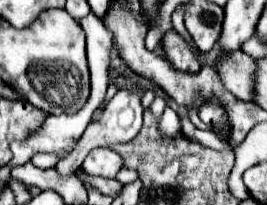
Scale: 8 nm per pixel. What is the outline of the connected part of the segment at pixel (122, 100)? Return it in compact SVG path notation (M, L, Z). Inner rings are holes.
M125 89L117 91L115 97L113 97L113 99L109 101L109 105L105 107L105 111L101 113L99 121L89 123L89 127L87 127L85 133L81 135L77 147L73 149L73 153L71 153L67 159L59 161L59 163L55 165L55 169L61 171L61 175L75 173L75 171L81 167L85 155L87 155L93 147L113 147L113 145L119 145L119 143L127 143L127 141L131 141L133 137L137 137L137 133L141 131L141 123L143 123L141 97L135 95L135 93L129 93L129 91L125 91Z

